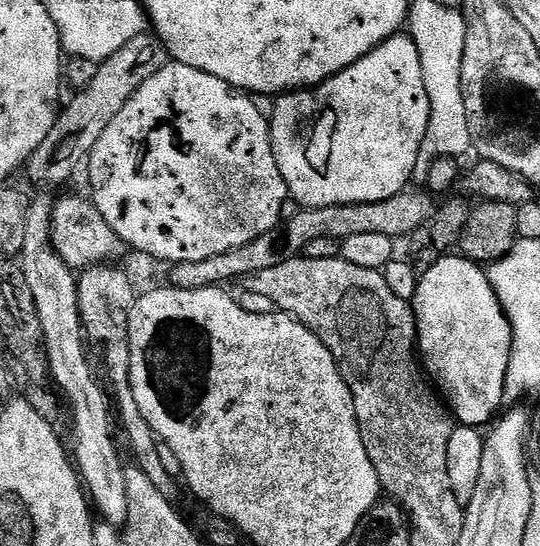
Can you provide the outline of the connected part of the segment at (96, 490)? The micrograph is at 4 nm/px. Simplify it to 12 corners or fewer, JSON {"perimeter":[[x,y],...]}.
{"perimeter":[[27,208],[21,265],[47,369],[71,405],[73,462],[104,523],[127,525],[113,418],[99,407],[79,286]]}

